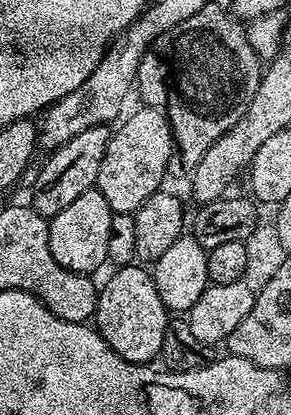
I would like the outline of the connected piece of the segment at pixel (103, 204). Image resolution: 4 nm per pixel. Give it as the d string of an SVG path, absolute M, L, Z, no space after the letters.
M97 188L89 192L81 192L69 208L57 212L55 218L49 222L49 252L53 252L53 260L61 264L61 268L72 270L78 274L94 275L94 270L108 265L107 253L109 252L109 220L111 209L105 196Z

